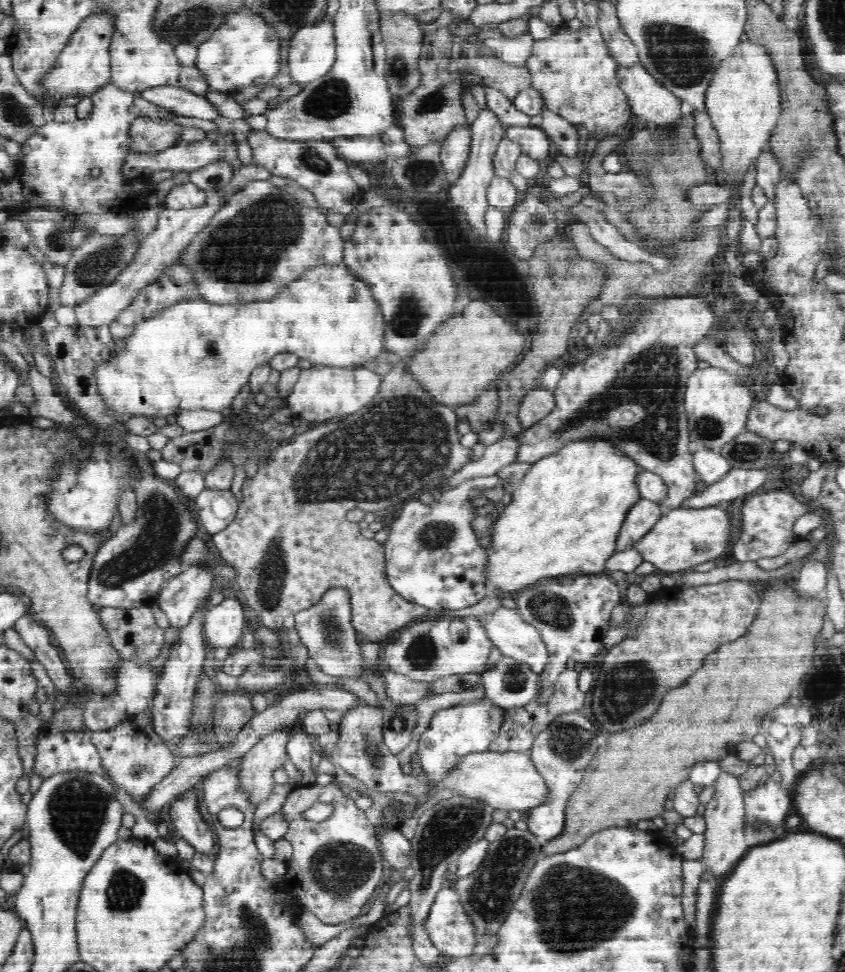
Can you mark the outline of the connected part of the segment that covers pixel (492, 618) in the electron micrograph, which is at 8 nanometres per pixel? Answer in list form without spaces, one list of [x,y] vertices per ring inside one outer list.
[[[500,604],[492,612],[484,612],[480,616],[475,616],[474,619],[484,629],[485,635],[493,646],[496,646],[503,655],[512,656],[520,662],[524,661],[534,672],[541,673],[544,670],[548,664],[545,644],[541,642],[537,628],[532,623],[526,622],[518,610],[506,608]]]

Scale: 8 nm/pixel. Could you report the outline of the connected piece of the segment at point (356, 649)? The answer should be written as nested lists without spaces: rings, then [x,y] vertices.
[[[346,590],[326,592],[326,596],[317,604],[294,614],[295,629],[302,644],[307,646],[322,672],[340,678],[364,678],[362,672],[362,654],[360,643],[356,641],[356,630],[349,623],[350,601]]]

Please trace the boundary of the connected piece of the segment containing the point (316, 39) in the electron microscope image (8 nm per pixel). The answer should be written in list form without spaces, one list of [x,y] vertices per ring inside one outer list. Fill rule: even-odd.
[[[322,19],[291,34],[286,67],[292,84],[304,86],[328,72],[335,59],[332,23]]]

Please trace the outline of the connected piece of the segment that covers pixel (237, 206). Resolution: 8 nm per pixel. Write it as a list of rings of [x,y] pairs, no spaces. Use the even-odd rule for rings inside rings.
[[[263,175],[230,198],[181,253],[200,283],[202,298],[218,304],[272,298],[304,272],[343,264],[346,238],[317,207],[299,203]]]

